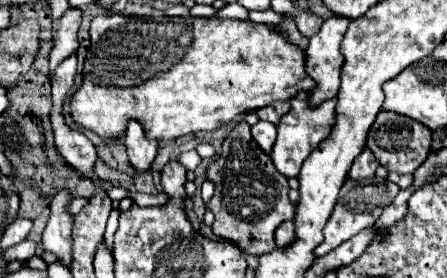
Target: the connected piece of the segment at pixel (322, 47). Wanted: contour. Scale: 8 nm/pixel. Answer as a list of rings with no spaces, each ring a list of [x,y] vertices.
[[[331,16],[323,22],[319,34],[309,40],[309,48],[305,52],[305,66],[307,74],[315,80],[313,90],[307,94],[311,106],[319,106],[325,100],[337,96],[339,70],[343,66],[339,44],[347,32],[347,26],[349,20],[341,16]]]

